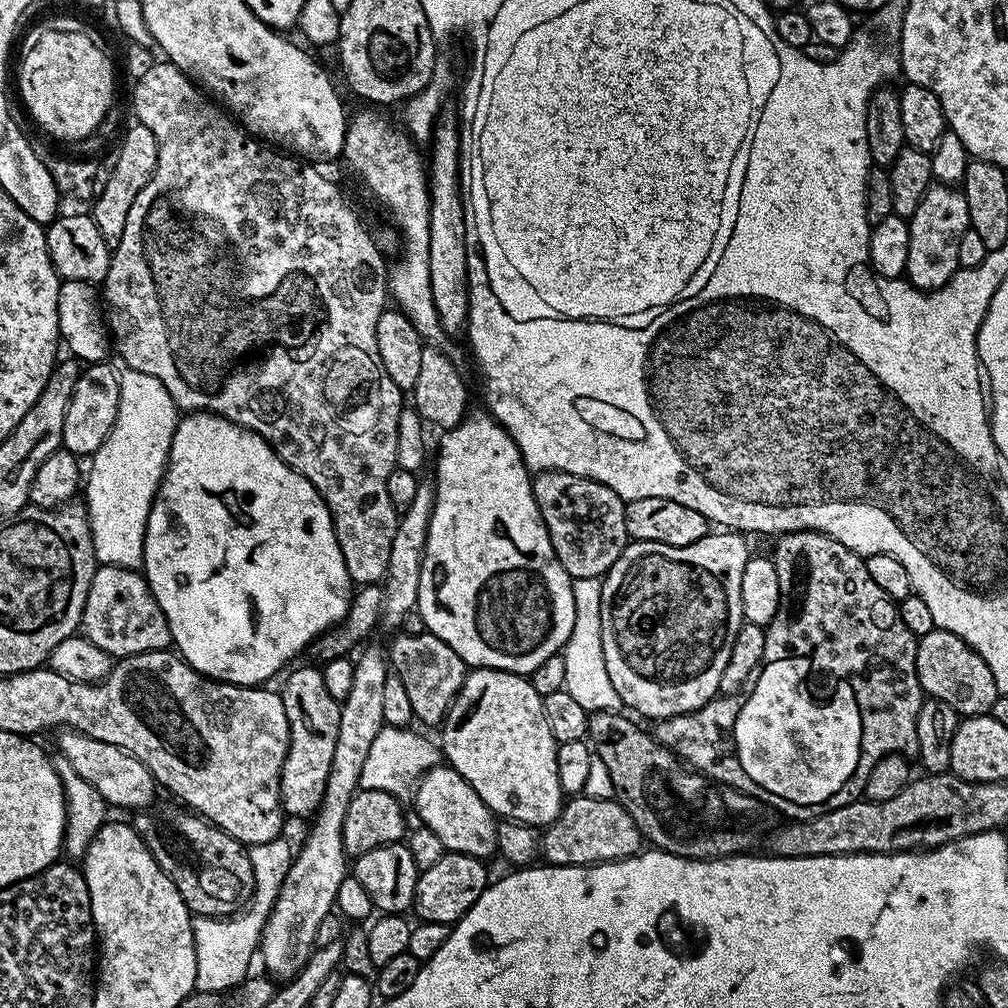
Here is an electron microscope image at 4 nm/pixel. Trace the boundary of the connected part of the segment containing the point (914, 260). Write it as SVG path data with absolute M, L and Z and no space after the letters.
M934 182L926 190L924 200L918 202L918 210L908 220L910 250L904 267L908 283L922 292L932 292L946 286L950 278L961 268L958 262L958 242L970 226L970 210L959 187Z

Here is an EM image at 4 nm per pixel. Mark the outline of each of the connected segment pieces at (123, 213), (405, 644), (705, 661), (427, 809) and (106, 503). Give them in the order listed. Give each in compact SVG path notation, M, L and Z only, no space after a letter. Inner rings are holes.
M132 122L127 128L128 125L119 137L120 149L116 152L112 173L109 171L105 175L102 190L96 193L90 204L92 221L98 226L98 230L102 230L102 238L106 238L110 246L115 246L122 238L122 230L126 230L126 217L130 215L130 206L134 206L134 198L142 194L142 186L150 182L154 166L158 162L158 142L154 142L154 134L138 122Z
M429 631L420 636L401 635L400 640L387 649L386 655L391 667L402 678L402 686L406 686L406 694L410 694L410 706L414 706L414 717L424 724L439 725L448 714L448 707L460 693L464 685L466 665L462 657L454 654L446 642Z
M716 530L711 534L702 537L698 542L694 542L690 546L666 546L662 542L642 542L641 540L632 540L624 553L618 558L618 562L614 562L614 566L610 566L608 573L602 577L601 586L601 642L602 652L605 655L606 671L610 676L610 682L613 683L614 690L621 696L621 702L625 709L633 708L636 712L641 712L644 716L649 716L652 722L669 720L671 716L681 716L687 712L696 712L703 704L708 704L720 692L720 683L722 682L722 670L726 670L726 662L730 662L730 650L734 650L734 638L738 634L738 630L746 622L744 611L742 610L742 570L746 570L746 562L750 555L750 549L743 535L735 530Z
M450 766L434 767L419 778L414 788L415 802L414 811L420 816L423 827L434 830L434 834L438 834L438 838L442 838L442 846L447 851L470 854L483 861L487 861L488 856L497 855L497 821L494 819L493 812L482 802L482 798L478 798L478 794L470 786L470 782L466 782L466 778L462 778L462 774L458 774Z
M121 367L120 401L118 402L118 418L110 430L110 434L102 442L102 446L92 453L90 463L92 469L86 472L86 488L88 484L88 525L92 528L92 545L96 551L97 565L109 564L123 568L139 569L144 562L144 535L146 522L156 500L156 492L160 488L160 479L164 476L164 468L168 464L170 442L174 438L178 409L174 398L170 398L170 390L158 382L150 374L142 374L133 368Z

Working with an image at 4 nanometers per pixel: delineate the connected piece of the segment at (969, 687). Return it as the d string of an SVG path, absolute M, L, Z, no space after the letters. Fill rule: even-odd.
M935 627L930 634L919 637L916 646L916 669L920 689L923 690L925 697L946 702L946 706L954 706L954 710L964 718L987 716L991 713L998 695L994 674L990 674L990 666L986 666L984 659L969 644L962 642L958 634L950 634L946 630Z

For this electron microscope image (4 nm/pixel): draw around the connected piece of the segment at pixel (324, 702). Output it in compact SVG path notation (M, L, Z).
M319 667L295 668L283 677L284 688L279 689L282 706L286 706L286 722L290 722L290 746L280 775L280 807L289 817L311 817L320 807L330 778L334 746L338 742L341 701L330 698Z

